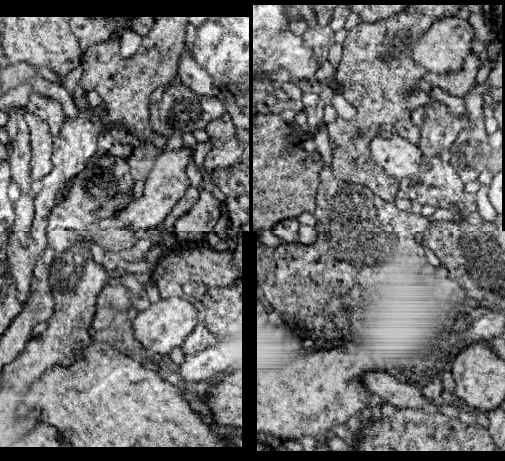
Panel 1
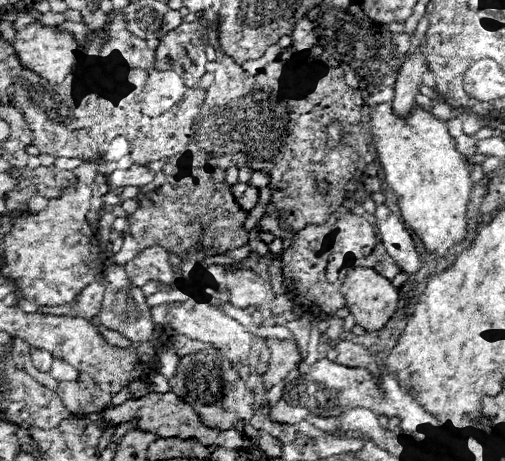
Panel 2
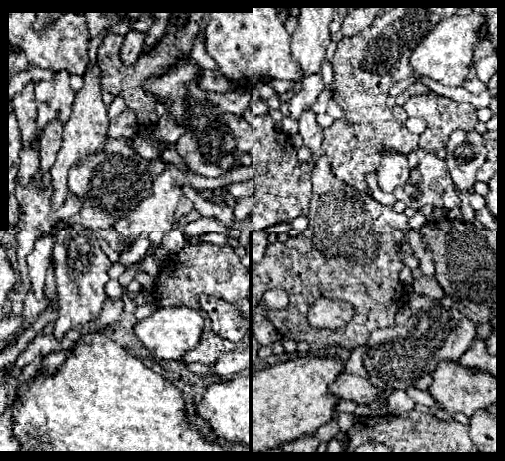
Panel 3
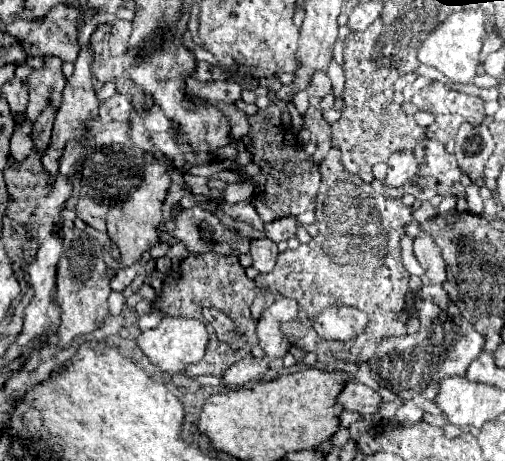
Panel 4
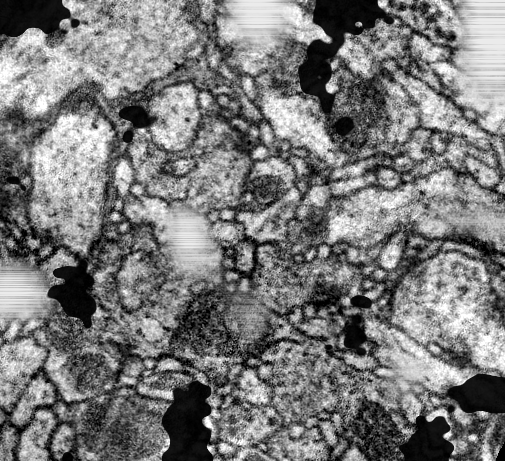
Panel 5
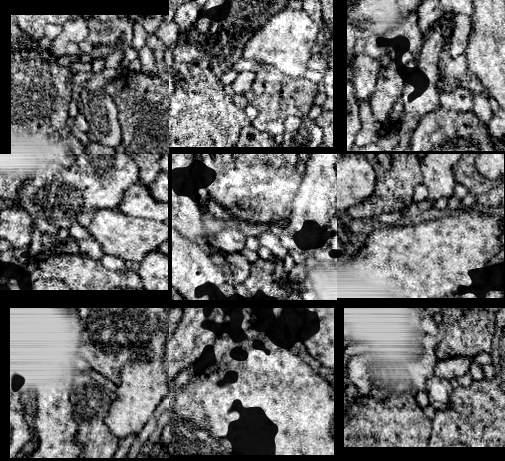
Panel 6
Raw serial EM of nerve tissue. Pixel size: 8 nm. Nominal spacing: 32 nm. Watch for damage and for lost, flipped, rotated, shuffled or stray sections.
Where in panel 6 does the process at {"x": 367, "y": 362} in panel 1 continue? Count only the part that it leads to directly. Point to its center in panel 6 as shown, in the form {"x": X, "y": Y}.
{"x": 420, "y": 263}

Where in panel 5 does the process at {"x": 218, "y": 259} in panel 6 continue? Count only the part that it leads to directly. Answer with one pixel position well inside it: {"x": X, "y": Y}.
{"x": 448, "y": 204}

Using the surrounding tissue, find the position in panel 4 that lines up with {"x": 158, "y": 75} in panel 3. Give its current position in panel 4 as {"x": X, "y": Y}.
{"x": 149, "y": 63}

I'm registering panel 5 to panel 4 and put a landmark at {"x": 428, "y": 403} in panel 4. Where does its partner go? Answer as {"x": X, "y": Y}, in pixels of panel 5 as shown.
{"x": 29, "y": 333}

